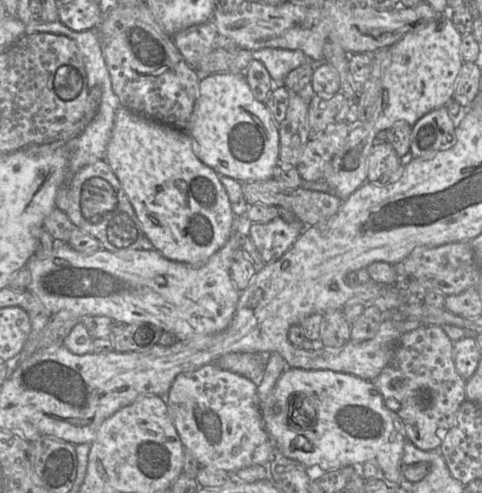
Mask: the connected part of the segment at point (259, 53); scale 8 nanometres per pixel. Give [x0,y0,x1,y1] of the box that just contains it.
[253,48,309,84]

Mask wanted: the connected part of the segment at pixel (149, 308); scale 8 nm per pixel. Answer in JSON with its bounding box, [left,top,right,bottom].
[26,232,243,340]

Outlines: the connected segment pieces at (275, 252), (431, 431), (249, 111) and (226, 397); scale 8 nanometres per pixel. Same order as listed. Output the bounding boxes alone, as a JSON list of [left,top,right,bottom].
[[248,217,305,264],[373,325,466,450],[186,73,279,182],[165,364,274,473]]

